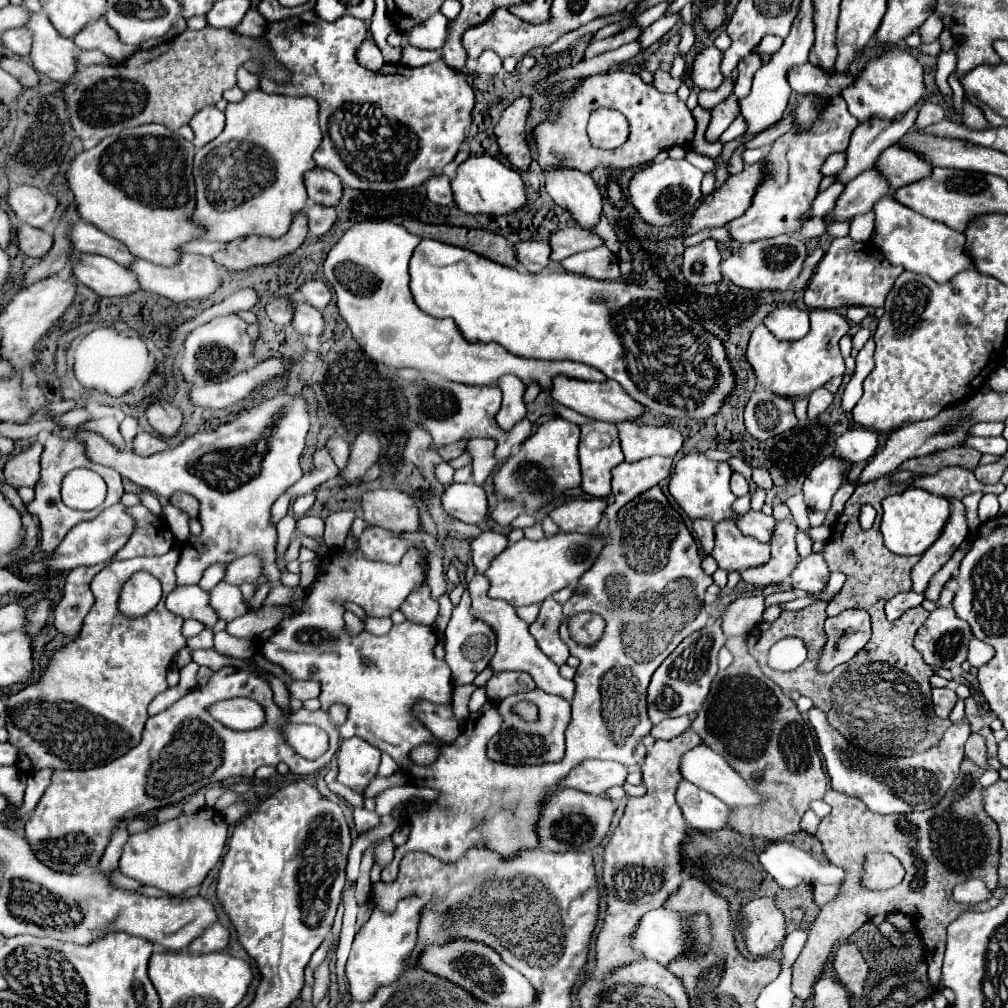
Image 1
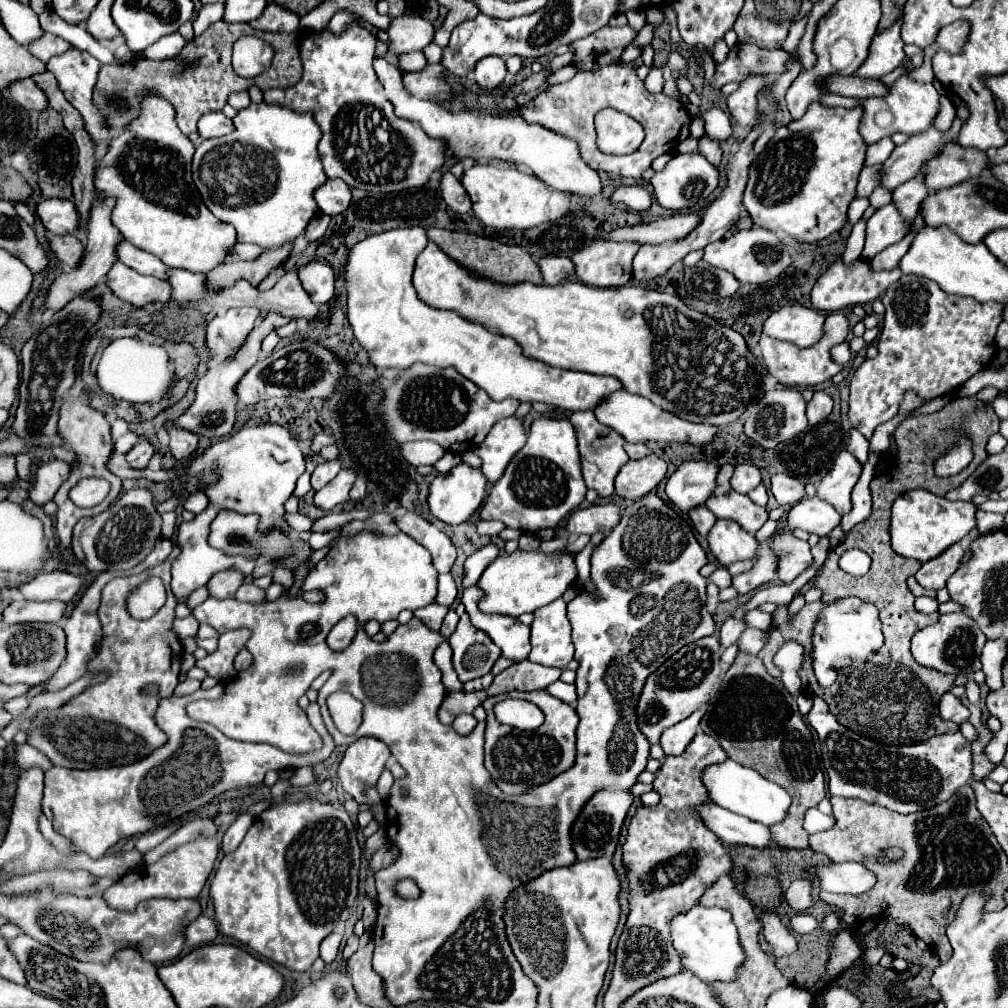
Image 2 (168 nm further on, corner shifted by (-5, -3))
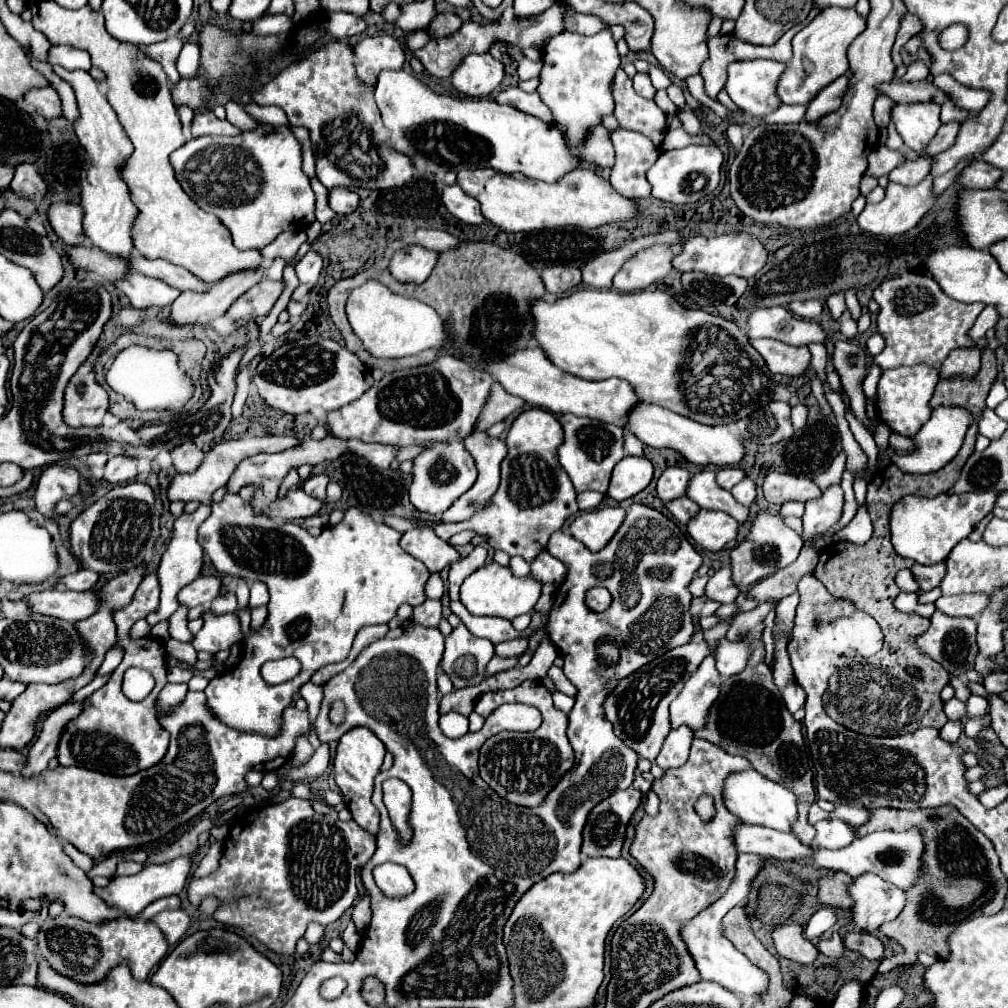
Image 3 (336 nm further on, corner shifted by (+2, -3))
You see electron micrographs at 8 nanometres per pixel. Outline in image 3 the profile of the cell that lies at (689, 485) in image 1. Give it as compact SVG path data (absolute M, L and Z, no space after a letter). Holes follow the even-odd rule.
M668 467L658 483L656 483L656 489L658 489L658 497L666 503L668 499L674 499L674 497L682 497L686 493L686 483L690 481L690 473L682 467Z

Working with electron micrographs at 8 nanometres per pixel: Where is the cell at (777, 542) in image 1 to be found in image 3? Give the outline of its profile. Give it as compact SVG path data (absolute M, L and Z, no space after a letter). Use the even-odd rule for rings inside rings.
M722 567L722 569L718 569L718 571L710 577L704 595L706 595L708 599L712 599L712 601L722 603L722 605L734 603L734 599L738 597L738 589L734 587L730 567Z

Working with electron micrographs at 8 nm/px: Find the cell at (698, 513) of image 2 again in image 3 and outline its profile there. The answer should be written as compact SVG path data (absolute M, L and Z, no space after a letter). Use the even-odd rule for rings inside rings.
M682 495L682 497L678 497L678 499L672 499L672 501L664 503L664 505L666 505L666 509L668 509L680 523L688 523L688 521L694 517L694 511L700 509L700 507L698 507L692 499L688 499L686 495Z

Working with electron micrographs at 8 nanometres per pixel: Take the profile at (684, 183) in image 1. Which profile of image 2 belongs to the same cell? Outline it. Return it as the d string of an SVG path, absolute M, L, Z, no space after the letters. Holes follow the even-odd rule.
M685 153L685 155L675 155L661 173L655 173L651 185L655 199L663 209L681 211L707 199L717 189L717 181L719 181L717 169L701 153Z

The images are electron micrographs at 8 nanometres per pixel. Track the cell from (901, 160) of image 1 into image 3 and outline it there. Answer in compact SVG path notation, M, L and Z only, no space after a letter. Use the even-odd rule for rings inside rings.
M976 159L970 167L966 167L958 179L966 189L992 189L1002 179L1004 171L984 163L982 159Z

